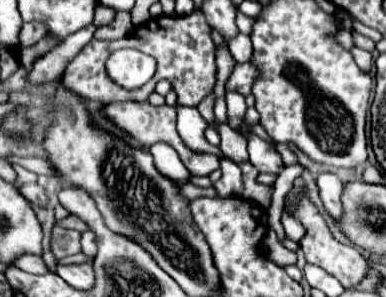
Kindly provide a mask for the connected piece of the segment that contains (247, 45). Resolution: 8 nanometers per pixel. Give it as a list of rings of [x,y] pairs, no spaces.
[[[239,33],[228,42],[228,48],[235,61],[239,64],[248,62],[253,53],[251,39],[248,35]]]

